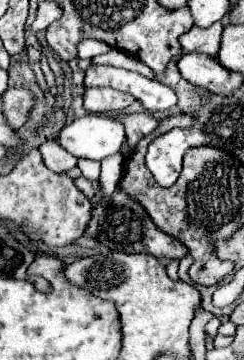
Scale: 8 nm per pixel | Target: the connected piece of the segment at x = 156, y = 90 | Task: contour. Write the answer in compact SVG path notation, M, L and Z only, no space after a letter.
M92 65L86 71L84 83L86 87L112 87L130 93L144 105L146 111L168 111L178 103L176 91L172 87L120 67Z

